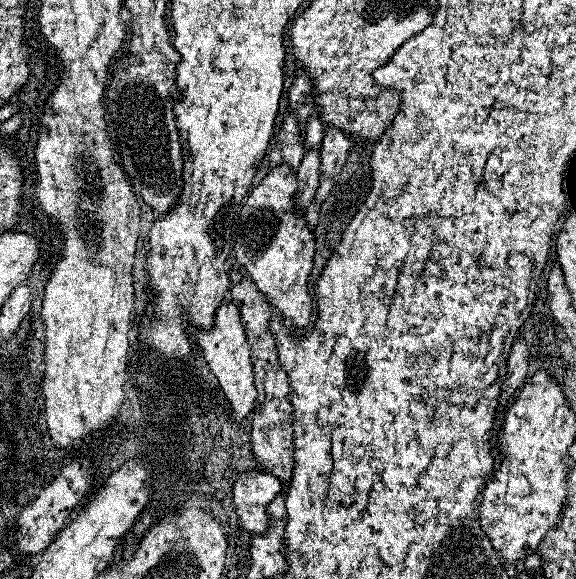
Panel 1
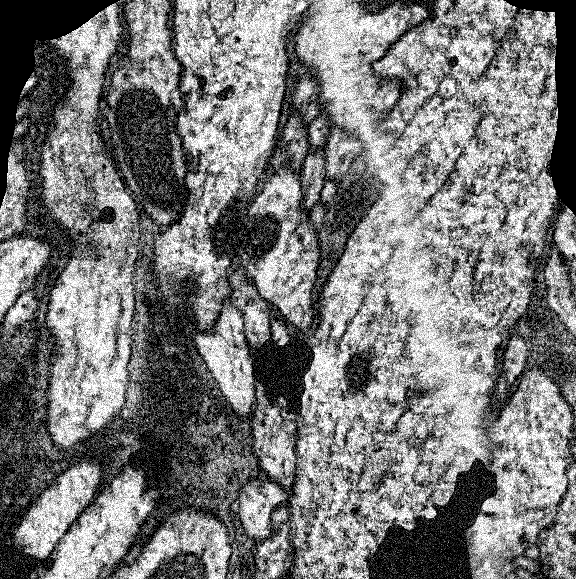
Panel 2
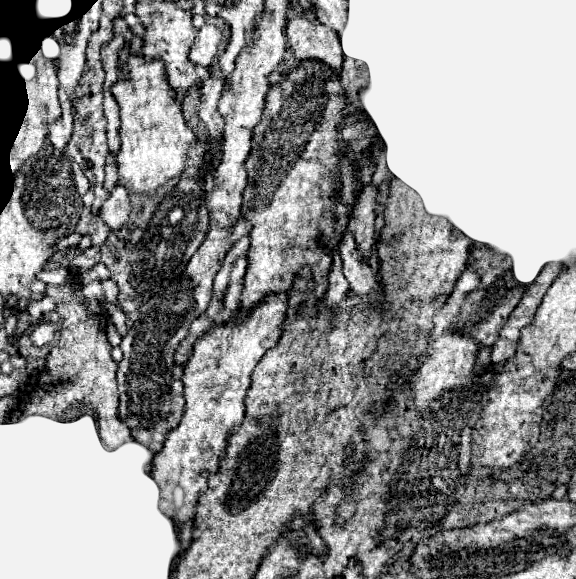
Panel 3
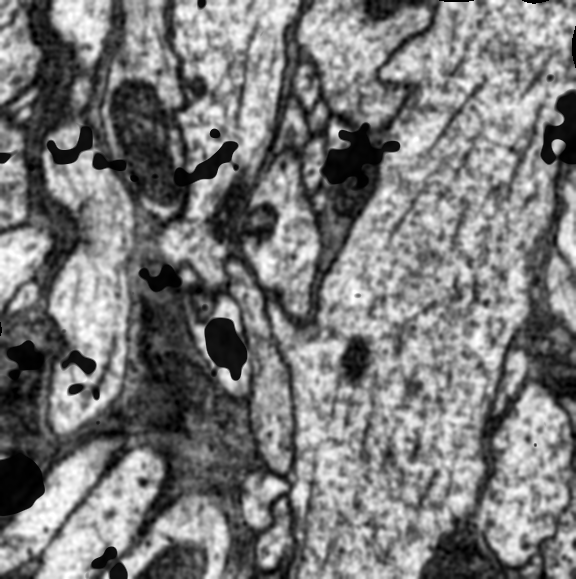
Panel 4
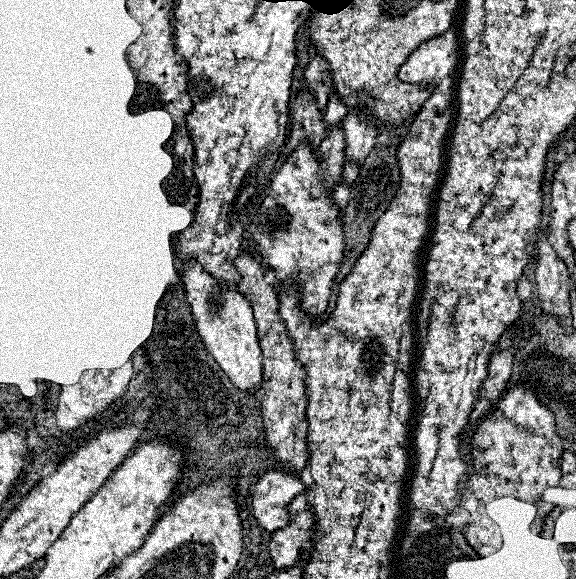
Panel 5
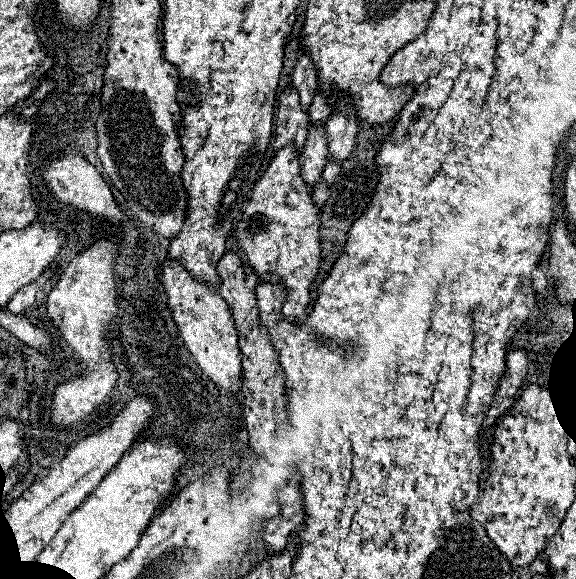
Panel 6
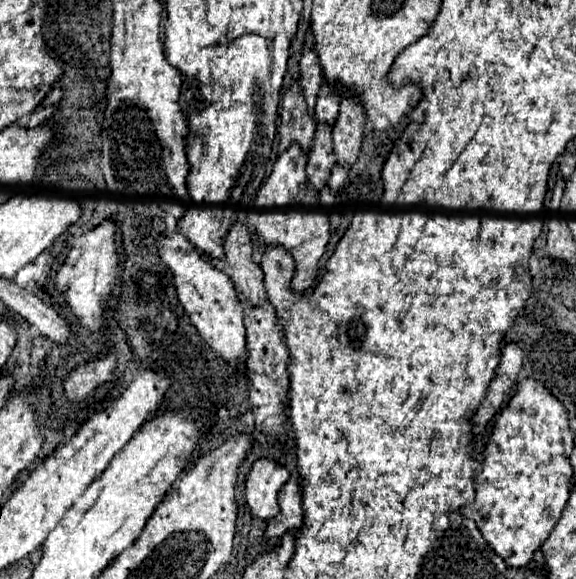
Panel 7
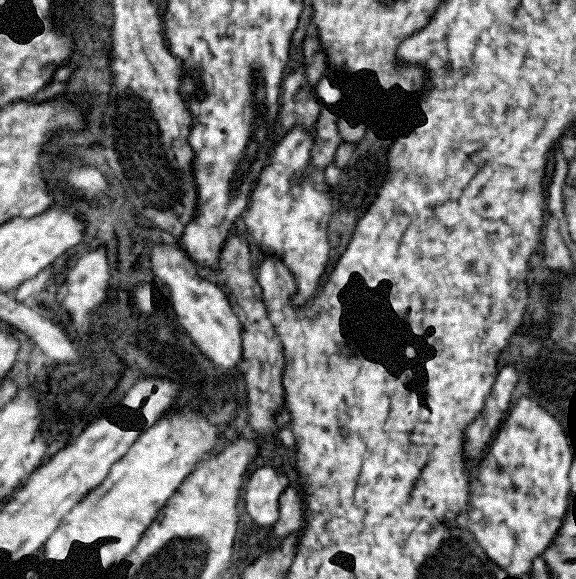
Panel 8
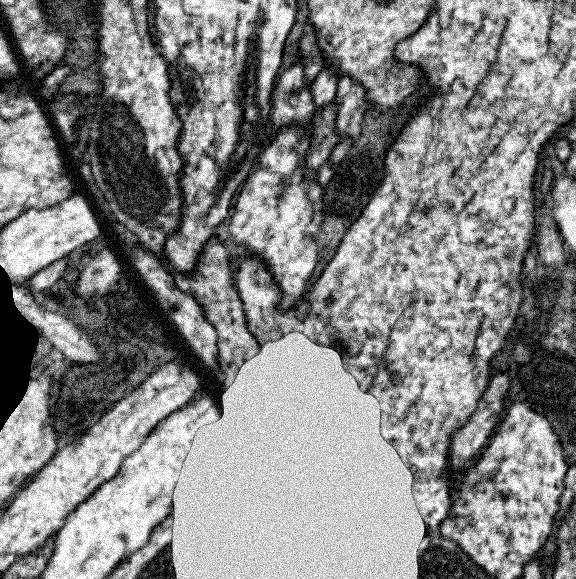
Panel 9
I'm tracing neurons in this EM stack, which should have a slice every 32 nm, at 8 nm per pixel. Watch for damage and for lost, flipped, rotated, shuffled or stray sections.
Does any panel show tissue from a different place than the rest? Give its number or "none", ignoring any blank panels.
3

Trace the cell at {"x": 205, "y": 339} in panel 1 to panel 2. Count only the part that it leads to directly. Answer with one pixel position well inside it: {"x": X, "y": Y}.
{"x": 226, "y": 351}

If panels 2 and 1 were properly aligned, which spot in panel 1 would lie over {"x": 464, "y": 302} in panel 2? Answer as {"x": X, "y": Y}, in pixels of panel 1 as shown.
{"x": 466, "y": 310}

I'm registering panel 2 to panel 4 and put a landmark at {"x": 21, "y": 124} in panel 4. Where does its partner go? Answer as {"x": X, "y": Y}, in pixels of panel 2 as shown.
{"x": 23, "y": 132}

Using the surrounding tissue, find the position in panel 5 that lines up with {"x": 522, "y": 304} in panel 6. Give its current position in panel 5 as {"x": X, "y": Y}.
{"x": 505, "y": 310}

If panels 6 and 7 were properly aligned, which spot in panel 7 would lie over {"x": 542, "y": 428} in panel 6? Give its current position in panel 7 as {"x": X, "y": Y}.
{"x": 539, "y": 421}

